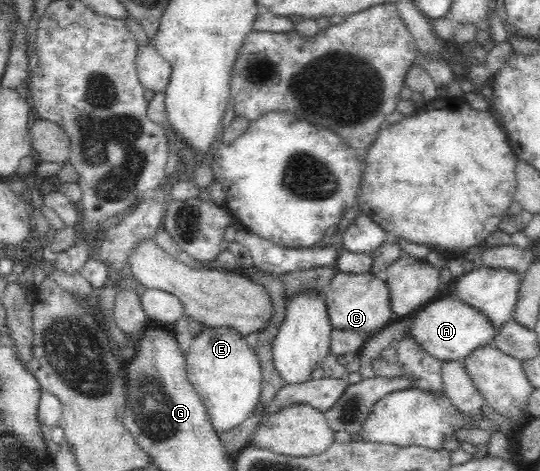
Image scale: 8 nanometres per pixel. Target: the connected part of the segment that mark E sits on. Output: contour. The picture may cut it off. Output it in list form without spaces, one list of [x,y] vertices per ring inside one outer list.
[[[204,329],[191,341],[186,355],[187,379],[200,397],[213,429],[230,432],[244,424],[262,397],[262,373],[257,355],[234,329]]]

